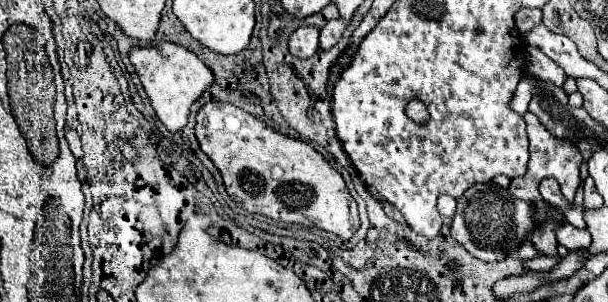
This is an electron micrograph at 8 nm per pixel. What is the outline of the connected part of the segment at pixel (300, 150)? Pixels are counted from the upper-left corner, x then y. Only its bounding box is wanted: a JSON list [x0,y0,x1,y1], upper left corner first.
[195,102,357,240]

